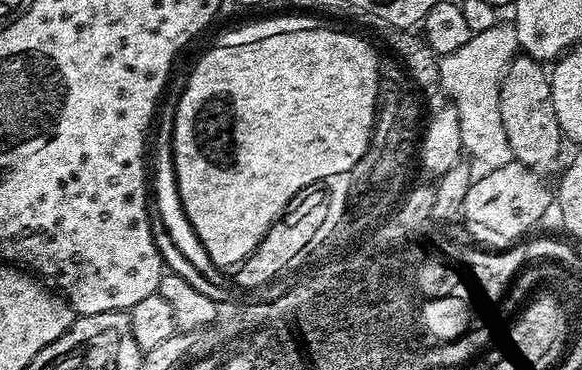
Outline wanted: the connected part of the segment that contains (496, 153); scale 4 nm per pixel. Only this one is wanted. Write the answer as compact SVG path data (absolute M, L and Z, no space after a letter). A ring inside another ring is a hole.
M496 23L489 31L472 35L465 47L444 53L439 59L441 89L451 96L450 104L460 116L461 143L468 158L480 161L483 167L494 167L509 163L513 158L509 139L505 135L505 123L501 123L499 88L511 60L520 52L519 40L514 24ZM471 97L483 97L483 109L475 106Z

